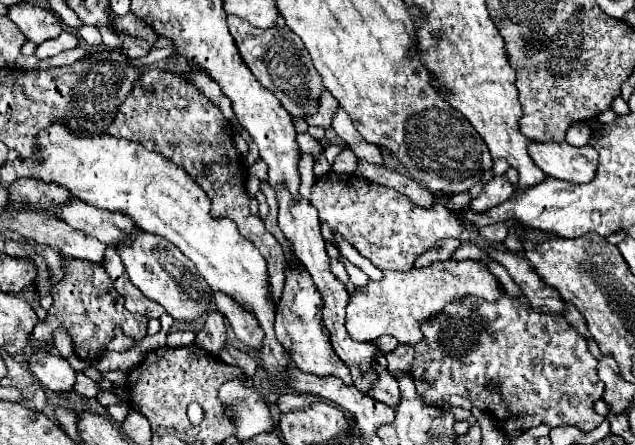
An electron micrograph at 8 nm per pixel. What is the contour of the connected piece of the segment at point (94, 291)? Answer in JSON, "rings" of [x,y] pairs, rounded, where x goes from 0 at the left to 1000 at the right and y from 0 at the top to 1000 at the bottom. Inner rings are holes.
{"rings":[[[104,582],[101,604],[104,622],[82,645],[79,658],[85,667],[85,681],[76,694],[76,712],[54,735],[54,762],[82,766],[82,744],[91,730],[101,730],[117,766],[117,793],[129,807],[145,807],[167,789],[167,775],[178,762],[183,735],[191,735],[198,755],[216,766],[231,753],[235,717],[202,703],[195,694],[195,672],[186,654],[180,654],[180,640],[161,596]]]}

